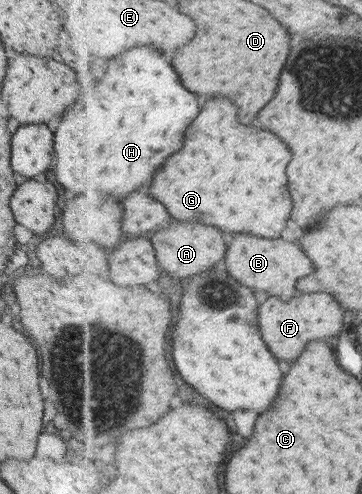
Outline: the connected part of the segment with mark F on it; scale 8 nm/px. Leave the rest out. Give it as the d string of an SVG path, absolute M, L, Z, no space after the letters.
M331 293L298 294L291 301L283 301L276 295L268 295L259 308L259 321L263 339L267 341L275 357L295 363L311 341L329 340L335 335L342 334L345 329L345 309Z

